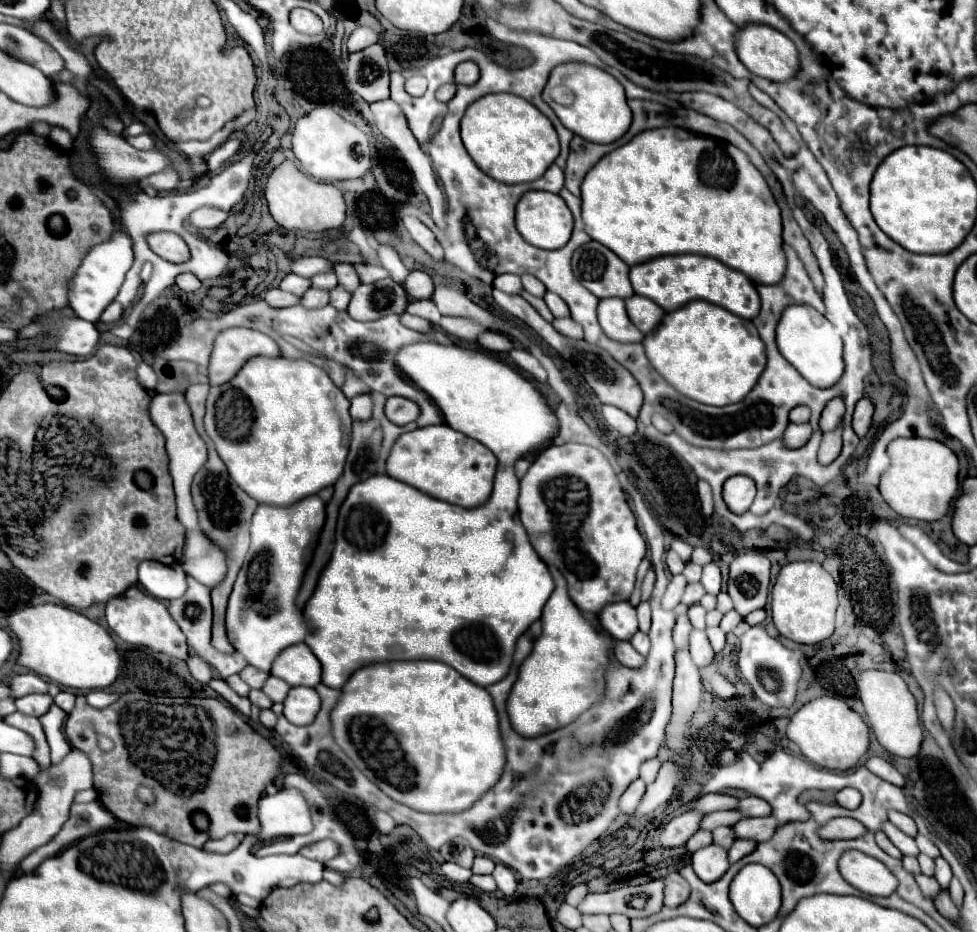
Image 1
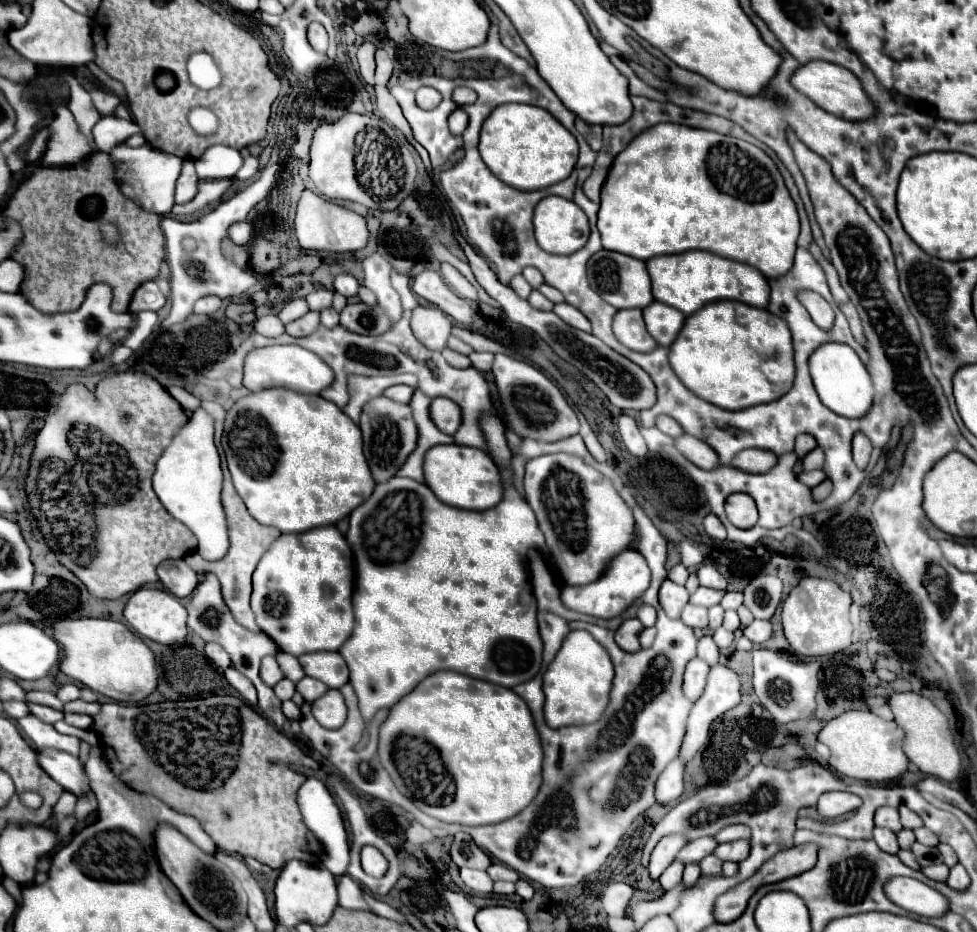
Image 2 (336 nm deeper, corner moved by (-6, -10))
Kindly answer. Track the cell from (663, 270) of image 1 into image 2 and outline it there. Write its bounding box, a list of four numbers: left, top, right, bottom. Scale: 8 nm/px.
[646,251,770,315]

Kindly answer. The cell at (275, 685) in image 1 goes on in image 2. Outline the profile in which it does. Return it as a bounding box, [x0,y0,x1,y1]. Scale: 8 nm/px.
[296,677,328,703]

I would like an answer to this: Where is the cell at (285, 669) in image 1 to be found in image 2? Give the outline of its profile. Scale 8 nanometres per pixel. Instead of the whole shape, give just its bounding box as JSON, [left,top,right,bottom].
[298,651,348,689]

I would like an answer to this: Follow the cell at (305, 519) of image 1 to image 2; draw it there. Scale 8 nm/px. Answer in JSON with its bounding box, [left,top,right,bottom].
[252,525,354,657]

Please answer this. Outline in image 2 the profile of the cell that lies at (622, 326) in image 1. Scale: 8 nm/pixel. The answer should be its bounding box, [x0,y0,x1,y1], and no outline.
[612,309,658,351]

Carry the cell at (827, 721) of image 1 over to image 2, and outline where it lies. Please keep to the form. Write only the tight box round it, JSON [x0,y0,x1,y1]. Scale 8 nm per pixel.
[818,711,908,781]

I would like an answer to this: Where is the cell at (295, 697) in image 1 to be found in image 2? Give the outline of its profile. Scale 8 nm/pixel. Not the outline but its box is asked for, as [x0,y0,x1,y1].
[312,689,346,729]

